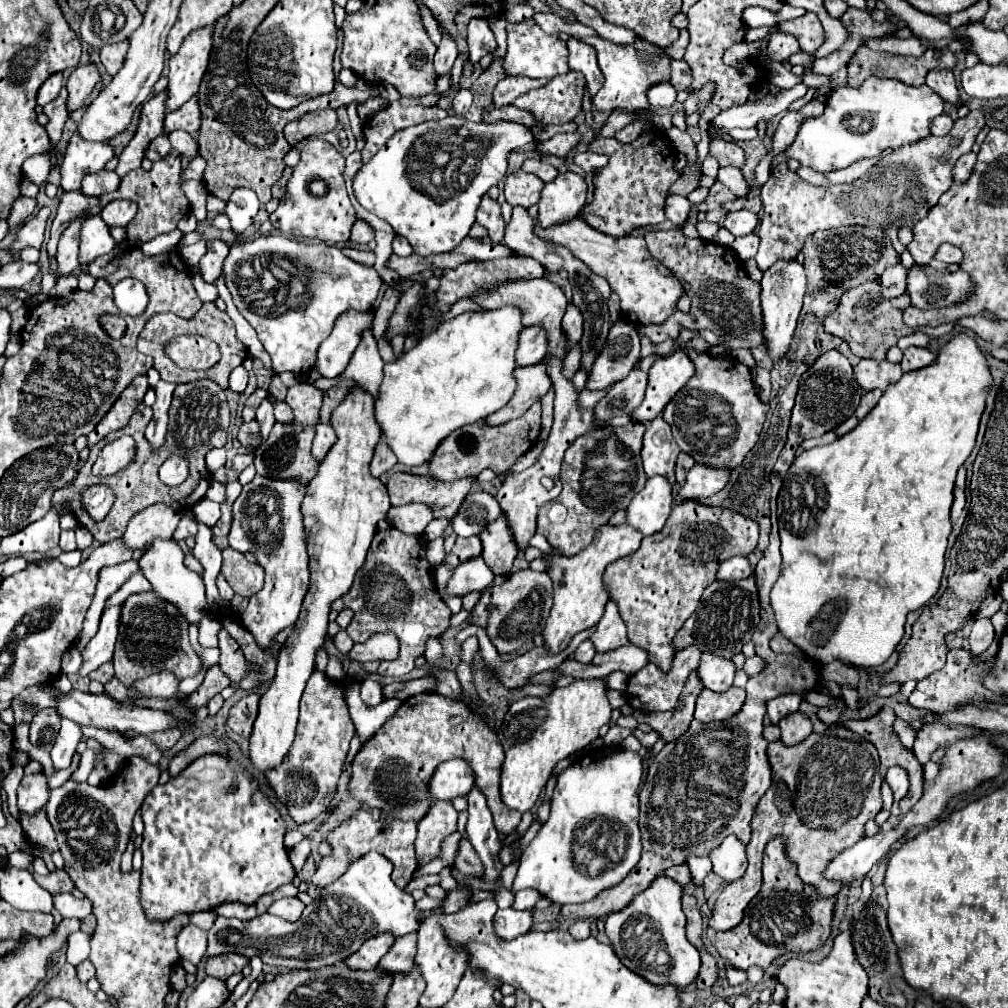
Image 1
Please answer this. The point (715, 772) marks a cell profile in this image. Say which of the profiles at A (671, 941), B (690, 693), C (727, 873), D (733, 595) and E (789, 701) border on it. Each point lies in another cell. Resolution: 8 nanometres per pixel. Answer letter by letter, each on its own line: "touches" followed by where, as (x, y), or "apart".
A: touches (634, 896)
B: touches (682, 734)
C: touches (725, 838)
D: touches (760, 605)
E: touches (778, 694)

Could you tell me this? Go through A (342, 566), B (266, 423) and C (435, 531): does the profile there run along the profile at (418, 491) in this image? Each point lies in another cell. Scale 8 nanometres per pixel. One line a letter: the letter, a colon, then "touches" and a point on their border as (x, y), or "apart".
A: touches (388, 494)
B: apart
C: touches (442, 517)

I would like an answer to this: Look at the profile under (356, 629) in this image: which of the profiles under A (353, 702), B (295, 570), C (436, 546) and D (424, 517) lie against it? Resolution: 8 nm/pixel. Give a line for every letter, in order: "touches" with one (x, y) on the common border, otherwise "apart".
A: apart
B: apart
C: touches (428, 560)
D: touches (405, 532)

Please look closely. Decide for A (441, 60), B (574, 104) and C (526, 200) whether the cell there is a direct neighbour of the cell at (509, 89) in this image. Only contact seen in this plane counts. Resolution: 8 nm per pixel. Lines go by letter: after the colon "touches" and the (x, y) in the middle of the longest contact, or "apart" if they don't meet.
A: apart
B: touches (530, 90)
C: apart

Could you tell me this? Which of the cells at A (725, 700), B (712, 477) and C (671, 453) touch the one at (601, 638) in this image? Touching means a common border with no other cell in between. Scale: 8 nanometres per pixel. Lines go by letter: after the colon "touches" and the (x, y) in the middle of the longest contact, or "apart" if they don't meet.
A: apart
B: apart
C: apart

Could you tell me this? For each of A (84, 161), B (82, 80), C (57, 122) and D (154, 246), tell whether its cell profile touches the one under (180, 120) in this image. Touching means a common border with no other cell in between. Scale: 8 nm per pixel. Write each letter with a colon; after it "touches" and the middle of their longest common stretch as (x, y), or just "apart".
A: apart
B: apart
C: apart
D: apart

